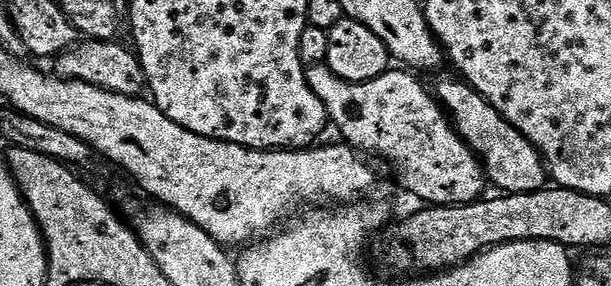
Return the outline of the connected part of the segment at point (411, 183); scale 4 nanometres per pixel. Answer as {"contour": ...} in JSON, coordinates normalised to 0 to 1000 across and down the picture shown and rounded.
{"contour":[[[534,224],[501,234],[501,248],[506,308],[516,325],[519,350],[532,364],[540,437],[555,451],[555,469],[561,479],[556,486],[596,545],[635,566],[642,601],[653,619],[655,643],[669,675],[681,678],[692,703],[687,710],[707,720],[766,720],[792,689],[791,661],[799,661],[800,640],[792,612],[789,566],[746,462],[732,388],[718,367],[710,325],[704,311],[697,315],[678,273],[678,255],[660,238],[637,238],[628,259],[602,287],[566,287],[550,266]]]}

